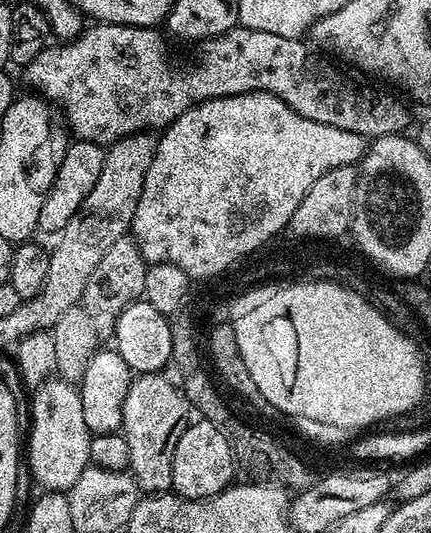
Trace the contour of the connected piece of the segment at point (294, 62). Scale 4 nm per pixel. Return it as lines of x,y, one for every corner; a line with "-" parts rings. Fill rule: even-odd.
93,23
73,40
56,42
43,48
38,58
23,65
24,80
32,87
29,89
33,93
43,96
59,109
75,139
101,146
113,144
136,132
163,130
196,104
247,92
274,94
304,118
358,133
365,140
395,136
408,130
410,112
395,91
377,84
361,73
338,68
332,64
334,62
331,59
314,54
304,45
303,39
282,38
278,34
266,34
266,30
237,26
212,40
203,41
199,45
200,53
189,64
175,68
172,56
168,53
167,42
156,32
159,31
155,27
135,28
129,24

